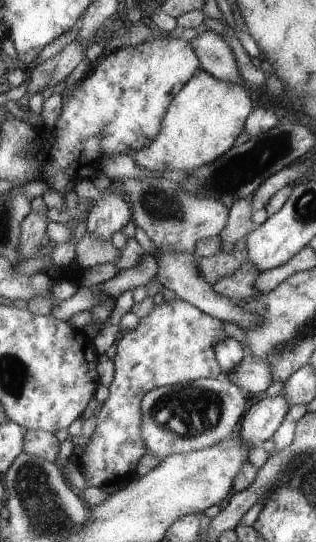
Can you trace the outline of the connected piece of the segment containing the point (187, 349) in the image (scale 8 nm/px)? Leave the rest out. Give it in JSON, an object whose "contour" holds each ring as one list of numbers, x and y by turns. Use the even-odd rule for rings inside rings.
{"contour":[[175,298,154,304,151,312,141,318,135,331,126,333,121,340,115,342,118,348,114,358,115,377,108,387,110,395,106,401,97,406,95,413,95,430,89,442,83,445,83,452,79,458,78,470,85,482,91,487,101,487,105,484,123,484,132,479,137,472,139,460,148,454,145,448,141,428,143,427,143,399,149,392,163,385,178,385,190,381,206,378,220,379,224,376,222,367,216,357,216,348,219,341,229,338,225,322,202,312,187,301]]}

